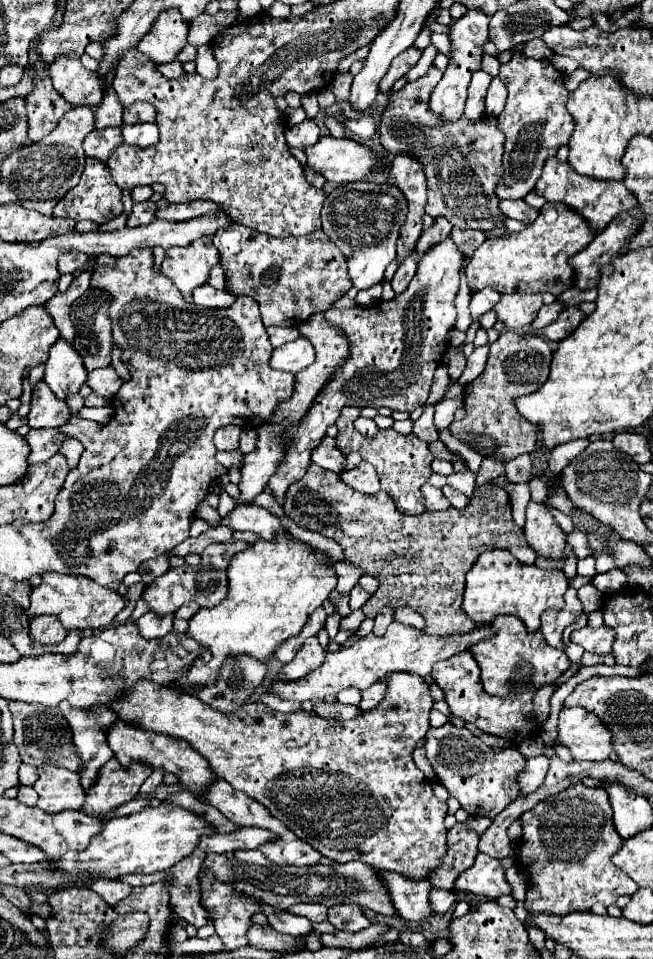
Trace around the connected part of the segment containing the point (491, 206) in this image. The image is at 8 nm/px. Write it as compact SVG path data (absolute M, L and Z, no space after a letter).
M433 65L427 75L421 79L407 83L401 91L393 91L389 95L389 103L381 115L379 123L379 141L383 149L391 155L411 155L415 157L425 171L427 177L427 189L429 199L425 205L425 213L431 217L445 217L451 225L461 229L479 229L479 231L491 231L495 227L495 221L503 219L503 213L499 211L499 199L495 197L493 189L503 179L503 139L505 135L497 127L497 117L483 115L477 121L467 121L465 117L449 123L443 121L439 115L435 115L429 109L429 97L435 85L441 81L441 71Z

